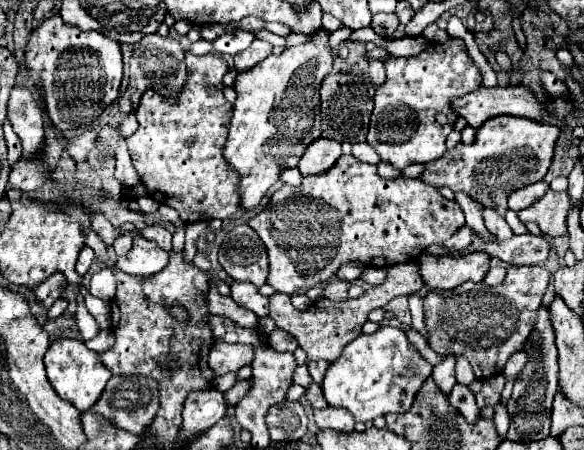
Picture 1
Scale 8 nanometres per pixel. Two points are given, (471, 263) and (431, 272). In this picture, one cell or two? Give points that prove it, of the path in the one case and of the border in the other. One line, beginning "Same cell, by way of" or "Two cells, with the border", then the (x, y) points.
Same cell, by way of (451, 271)

